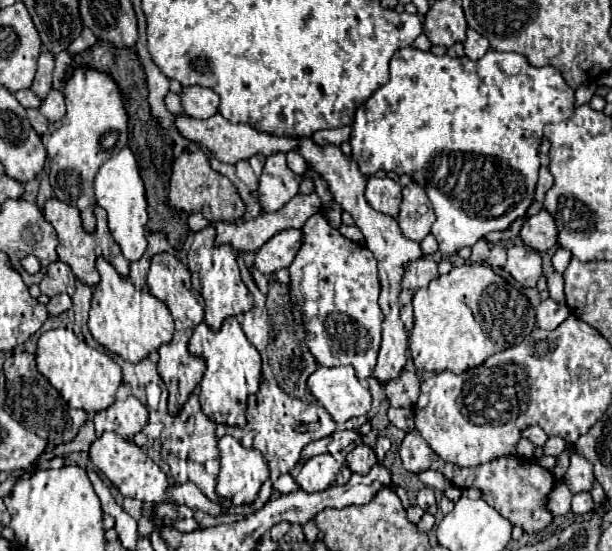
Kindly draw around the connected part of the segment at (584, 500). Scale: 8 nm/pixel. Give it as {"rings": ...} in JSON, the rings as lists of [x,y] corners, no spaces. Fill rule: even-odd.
{"rings":[[[579,492],[573,496],[573,502],[571,502],[571,510],[573,514],[587,514],[587,512],[593,512],[595,510],[595,504],[593,504],[593,498],[589,492]]]}

